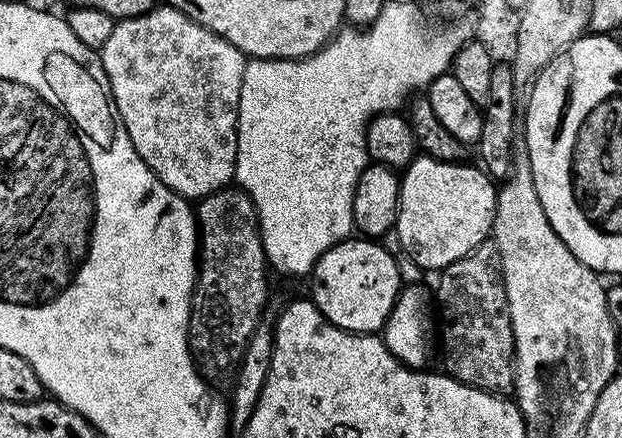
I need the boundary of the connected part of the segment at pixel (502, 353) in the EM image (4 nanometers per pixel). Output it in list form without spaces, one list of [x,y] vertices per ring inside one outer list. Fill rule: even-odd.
[[[491,239],[483,241],[462,259],[454,259],[454,263],[439,270],[438,277],[440,282],[434,285],[434,301],[438,306],[438,349],[444,352],[443,372],[463,385],[487,393],[511,394],[516,380],[516,348],[496,242]]]

